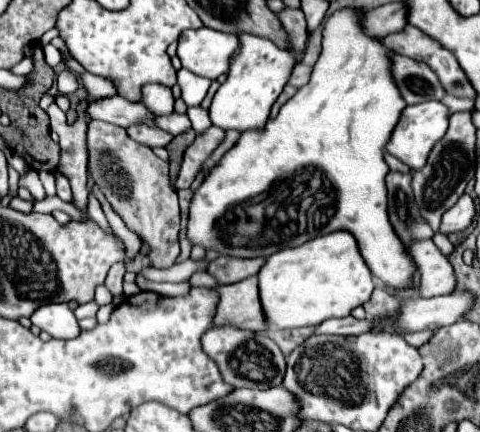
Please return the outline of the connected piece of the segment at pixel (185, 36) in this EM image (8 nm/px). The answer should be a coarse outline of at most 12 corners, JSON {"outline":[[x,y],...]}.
{"outline":[[201,27],[181,33],[183,67],[207,79],[229,71],[233,33]]}

